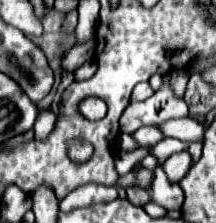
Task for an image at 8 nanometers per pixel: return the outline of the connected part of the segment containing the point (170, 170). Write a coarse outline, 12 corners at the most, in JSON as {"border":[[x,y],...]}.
{"border":[[188,152],[172,154],[164,162],[170,182],[180,182],[190,168]]}

